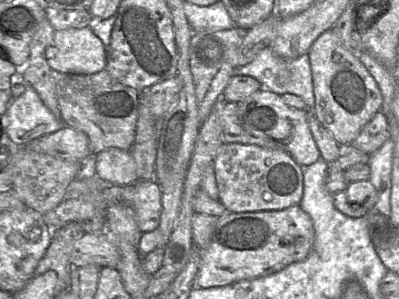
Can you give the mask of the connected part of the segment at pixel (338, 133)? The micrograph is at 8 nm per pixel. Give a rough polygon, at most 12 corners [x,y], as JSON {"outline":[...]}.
{"outline":[[332,29],[307,54],[313,112],[352,144],[383,106],[358,54]]}

